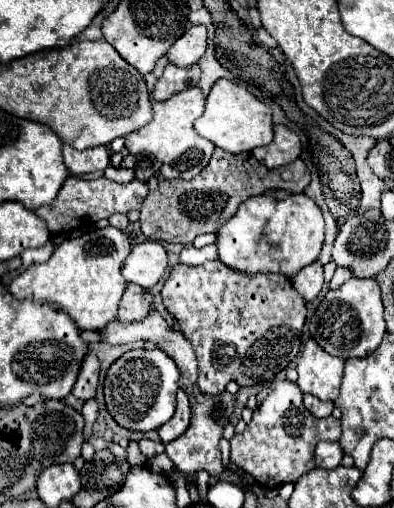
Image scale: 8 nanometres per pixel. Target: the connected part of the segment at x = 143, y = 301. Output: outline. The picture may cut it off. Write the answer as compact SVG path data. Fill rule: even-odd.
M128 284L126 292L122 296L122 302L120 302L118 320L122 324L132 324L132 322L144 320L148 316L150 308L152 308L152 294L136 284Z

